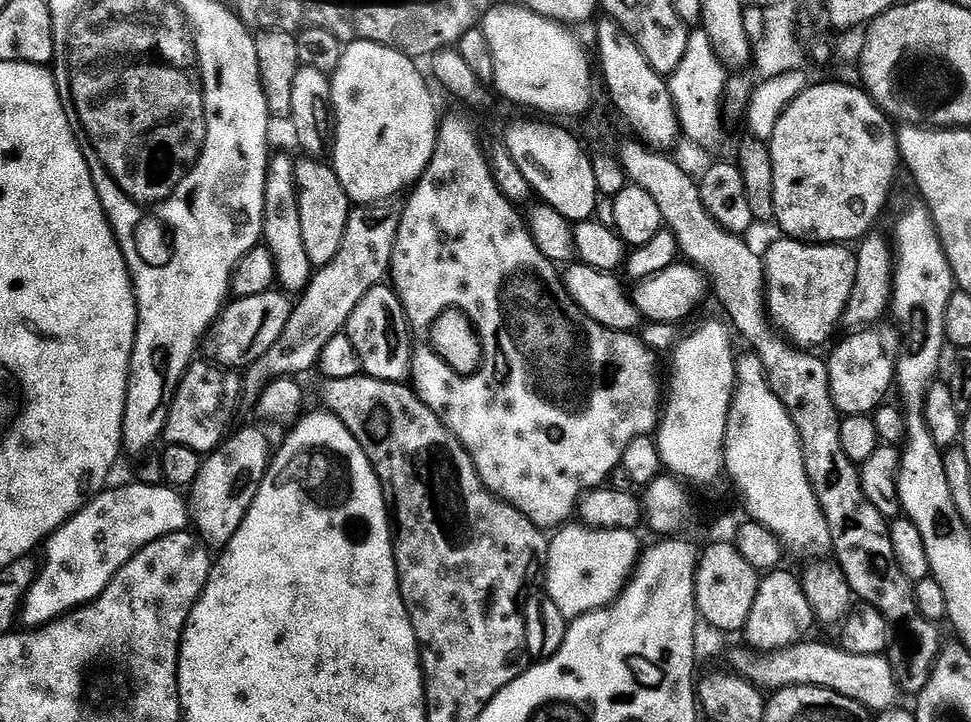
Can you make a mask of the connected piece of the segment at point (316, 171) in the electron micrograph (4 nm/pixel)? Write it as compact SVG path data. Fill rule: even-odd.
M320 158L304 159L308 160L297 159L294 164L298 222L302 224L304 259L319 270L334 262L340 252L343 234L348 228L350 201L332 166L324 165Z

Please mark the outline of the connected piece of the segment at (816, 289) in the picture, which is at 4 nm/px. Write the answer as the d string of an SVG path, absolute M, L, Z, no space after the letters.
M779 238L768 248L768 256L766 252L766 300L769 307L772 309L778 308L778 316L781 322L786 326L787 330L792 332L797 331L797 338L806 342L812 342L814 344L824 344L832 336L832 326L844 317L848 305L852 298L852 291L855 288L855 276L856 276L856 257L857 253L853 251L851 247L845 246L840 242L805 242L800 238Z

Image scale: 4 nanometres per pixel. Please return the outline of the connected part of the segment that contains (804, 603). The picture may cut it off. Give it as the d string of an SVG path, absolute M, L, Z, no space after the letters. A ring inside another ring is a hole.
M786 568L773 569L760 581L759 594L754 598L754 606L748 615L748 621L744 623L743 635L748 635L747 643L751 647L761 651L772 651L778 648L788 648L789 645L797 643L812 628L814 615L811 604L802 591L802 581L795 572L788 572Z

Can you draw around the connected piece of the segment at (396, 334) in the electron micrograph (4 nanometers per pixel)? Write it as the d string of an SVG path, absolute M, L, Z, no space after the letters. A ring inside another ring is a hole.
M385 283L371 285L362 295L359 305L352 312L345 327L344 333L349 338L357 356L361 361L361 371L375 380L391 380L403 377L404 365L409 354L409 341L412 335L409 330L403 304L395 292L395 289ZM387 285L387 286L386 286ZM392 331L392 333L390 333ZM366 352L376 352L374 362L366 356ZM394 354L394 358L392 356Z

